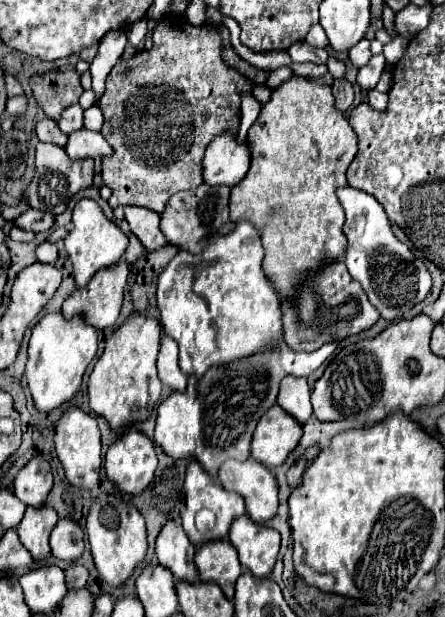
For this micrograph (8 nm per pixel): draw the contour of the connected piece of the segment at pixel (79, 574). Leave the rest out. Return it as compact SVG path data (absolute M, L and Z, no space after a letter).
M72 563L68 569L66 569L66 585L68 589L76 589L76 587L86 587L88 583L88 567L86 565L80 565L80 563Z

